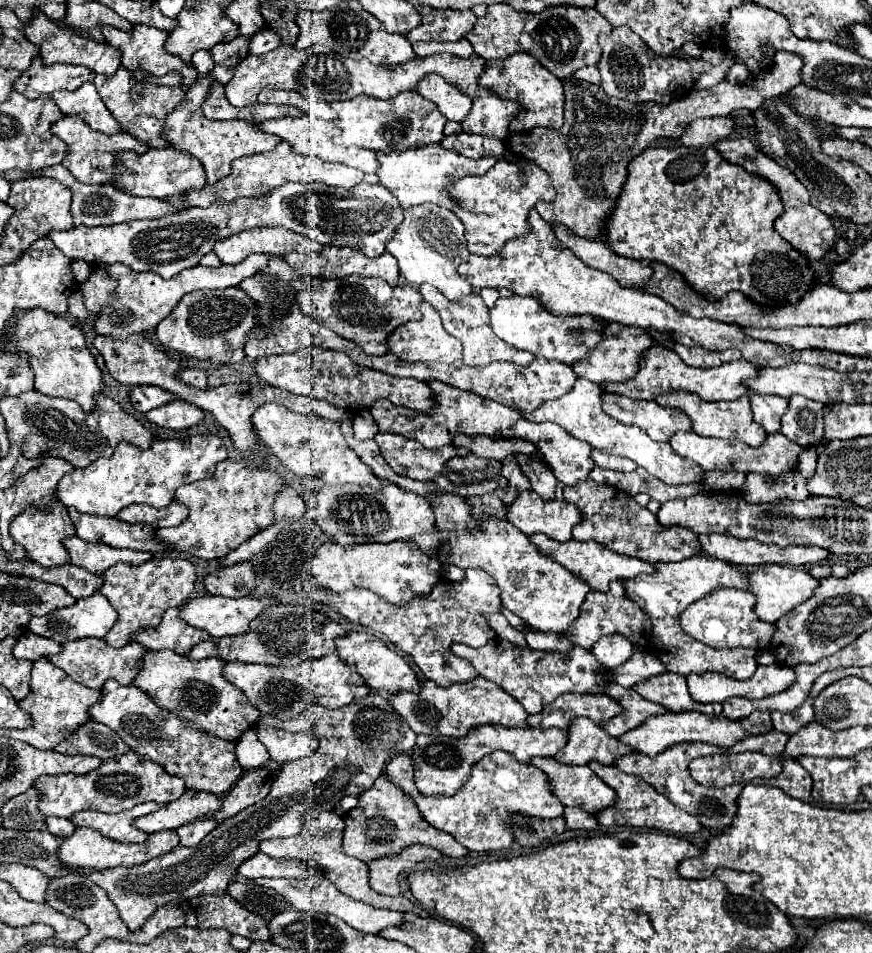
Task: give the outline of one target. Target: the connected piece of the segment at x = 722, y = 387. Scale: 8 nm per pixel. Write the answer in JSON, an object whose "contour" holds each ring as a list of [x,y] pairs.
{"contour":[[[653,344],[649,348],[649,356],[639,360],[639,372],[635,378],[627,382],[617,382],[617,384],[603,384],[603,388],[611,394],[621,394],[627,398],[639,398],[639,400],[653,400],[661,392],[669,390],[687,390],[699,394],[703,400],[717,402],[717,400],[737,400],[741,396],[747,396],[751,390],[747,388],[745,380],[755,378],[759,374],[759,368],[749,362],[749,360],[733,360],[727,364],[721,364],[717,368],[693,368],[687,366],[669,346],[663,344]]]}

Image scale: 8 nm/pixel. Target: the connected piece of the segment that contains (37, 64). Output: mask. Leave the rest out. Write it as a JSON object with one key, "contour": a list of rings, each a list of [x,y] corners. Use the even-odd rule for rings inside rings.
{"contour":[[[37,56],[33,58],[29,70],[25,70],[17,78],[17,92],[33,100],[43,94],[51,94],[55,90],[73,92],[87,80],[91,80],[91,70],[85,66],[67,66],[67,64],[45,66]]]}

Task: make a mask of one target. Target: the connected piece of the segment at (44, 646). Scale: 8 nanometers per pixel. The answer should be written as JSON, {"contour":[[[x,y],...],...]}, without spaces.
{"contour":[[[27,632],[25,636],[21,636],[13,648],[13,654],[17,658],[23,658],[23,660],[39,660],[39,658],[49,658],[53,654],[59,654],[63,650],[61,644],[49,640],[49,638],[41,638],[41,636],[35,636],[33,632]]]}

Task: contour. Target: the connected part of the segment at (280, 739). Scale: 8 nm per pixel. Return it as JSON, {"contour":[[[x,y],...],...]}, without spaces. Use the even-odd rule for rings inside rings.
{"contour":[[[257,724],[257,736],[265,744],[269,756],[279,762],[291,762],[305,758],[317,750],[317,736],[313,732],[285,732],[285,730],[275,730],[267,728],[263,724]]]}

